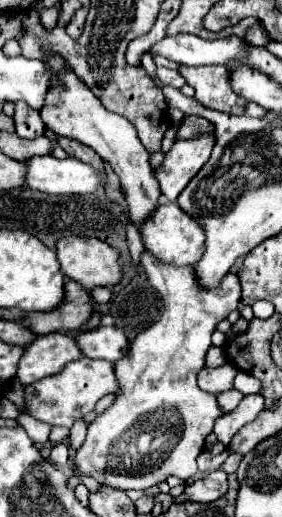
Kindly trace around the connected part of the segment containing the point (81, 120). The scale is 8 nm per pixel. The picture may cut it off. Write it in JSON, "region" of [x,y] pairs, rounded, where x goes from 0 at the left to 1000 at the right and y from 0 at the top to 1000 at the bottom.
{"region":[[[160,101],[152,124],[181,139],[181,159],[188,159],[181,174],[167,178],[160,201],[145,209],[152,236],[202,263],[230,263],[230,267],[252,267],[252,271],[273,271],[273,275],[316,282],[372,313],[394,317],[394,325],[408,329],[408,337],[429,348],[443,387],[465,406],[465,426],[479,433],[493,433],[493,426],[507,426],[507,418],[528,418],[550,406],[557,387],[571,379],[564,356],[557,356],[557,348],[543,340],[543,325],[528,317],[528,302],[535,302],[528,290],[500,279],[472,240],[457,232],[443,232],[436,224],[365,209],[351,201],[351,193],[337,193],[330,178],[273,151],[273,143],[230,124],[230,116],[202,101]]]}

